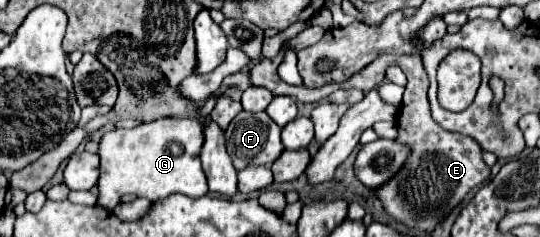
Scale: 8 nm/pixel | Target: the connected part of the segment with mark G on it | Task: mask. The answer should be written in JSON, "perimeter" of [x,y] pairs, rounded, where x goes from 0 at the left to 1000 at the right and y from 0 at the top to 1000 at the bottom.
{"perimeter":[[[294,502],[294,511],[280,511],[280,519],[265,519],[257,536],[246,544],[209,544],[198,553],[187,595],[183,595],[183,764],[180,764],[180,797],[183,797],[183,831],[180,831],[180,865],[209,890],[209,873],[224,848],[228,823],[250,823],[250,831],[269,831],[280,857],[302,848],[320,814],[335,814],[346,831],[376,831],[387,797],[383,797],[383,755],[380,730],[372,713],[372,679],[369,679],[369,629],[376,612],[376,536],[365,502]]]}

